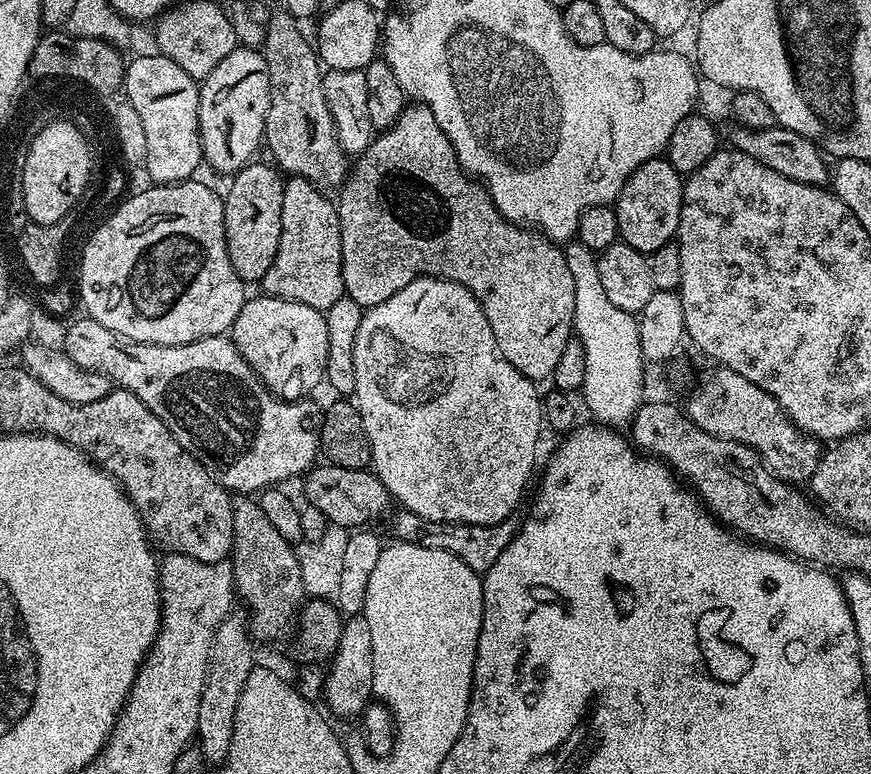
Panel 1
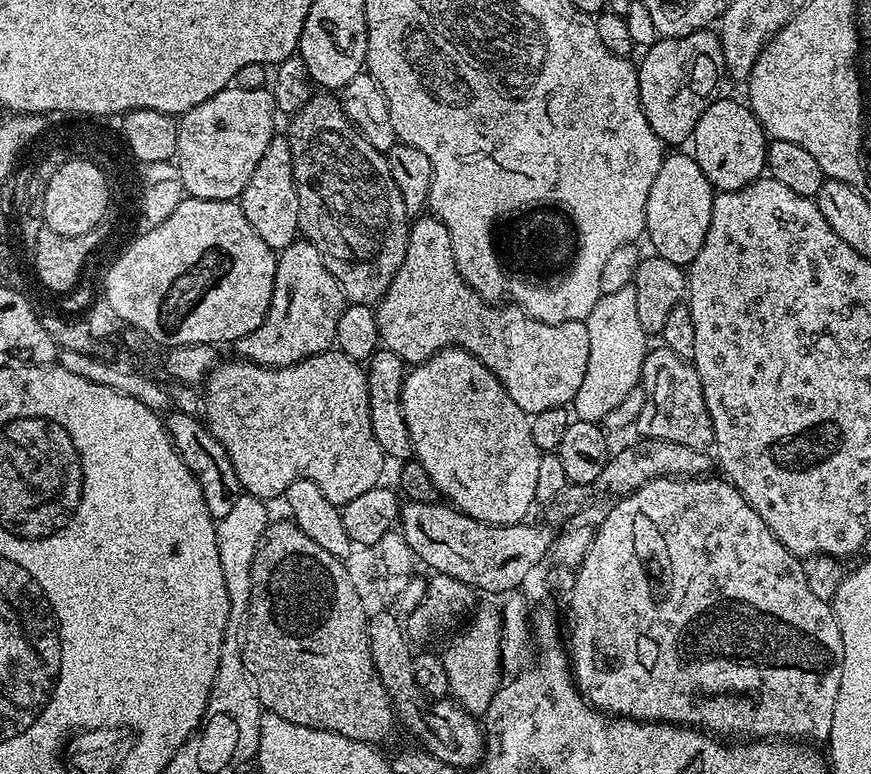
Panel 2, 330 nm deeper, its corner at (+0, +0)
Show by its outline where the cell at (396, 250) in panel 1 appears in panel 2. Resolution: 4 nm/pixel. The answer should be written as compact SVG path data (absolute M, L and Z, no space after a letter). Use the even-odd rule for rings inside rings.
M431 214L417 215L411 221L406 256L402 258L402 264L398 266L374 311L380 344L398 354L405 365L421 364L443 348L461 348L482 361L492 371L494 378L502 382L506 394L510 394L516 405L529 414L571 405L578 394L578 386L582 386L582 378L586 378L586 362L590 362L590 330L587 323L575 320L547 324L538 322L538 318L530 318L530 314L515 304L497 306L483 300L462 278L454 262L454 250L450 246L450 234L446 226Z

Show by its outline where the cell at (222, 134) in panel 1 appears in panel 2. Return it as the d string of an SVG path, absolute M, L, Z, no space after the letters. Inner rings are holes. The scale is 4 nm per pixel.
M229 86L183 113L176 130L174 162L180 168L185 193L194 200L239 198L277 131L276 118L275 98L267 87L242 90Z

